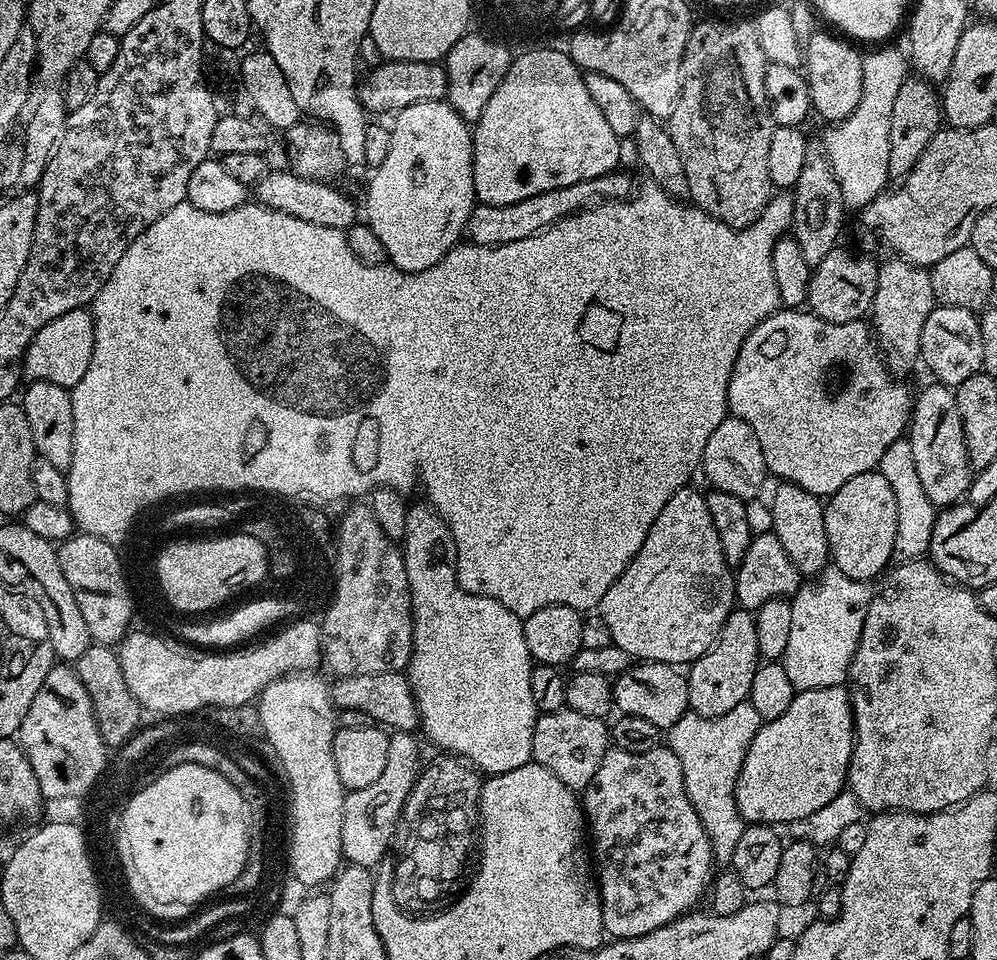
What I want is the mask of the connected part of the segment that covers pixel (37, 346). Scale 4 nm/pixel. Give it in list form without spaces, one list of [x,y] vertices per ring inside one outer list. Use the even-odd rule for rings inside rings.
[[[87,307],[75,308],[54,322],[46,322],[42,330],[34,334],[28,352],[24,355],[22,372],[29,381],[54,382],[71,390],[82,382],[86,370],[90,370],[90,358],[94,354],[94,322]]]

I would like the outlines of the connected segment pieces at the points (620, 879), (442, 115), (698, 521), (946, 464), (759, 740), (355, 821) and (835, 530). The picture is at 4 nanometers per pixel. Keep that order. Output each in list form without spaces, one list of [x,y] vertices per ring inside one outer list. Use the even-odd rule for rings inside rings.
[[[615,746],[609,747],[608,753],[604,755],[598,770],[594,773],[594,778],[590,778],[590,782],[584,787],[582,807],[586,817],[586,828],[590,833],[590,852],[594,857],[594,872],[598,877],[600,901],[602,902],[602,922],[604,923],[604,931],[609,937],[617,940],[633,940],[639,936],[645,936],[666,926],[671,920],[677,920],[679,916],[685,915],[690,909],[693,909],[690,907],[702,900],[714,876],[714,871],[712,872],[712,868],[714,869],[712,843],[686,794],[682,766],[672,753],[671,748],[661,746],[654,750],[646,750],[646,754],[630,754]]]
[[[447,99],[435,100],[434,102],[414,102],[414,106],[406,106],[400,112],[395,113],[393,124],[390,124],[390,150],[386,158],[382,161],[382,166],[378,166],[372,173],[372,181],[368,184],[368,216],[366,223],[372,227],[374,234],[378,234],[378,239],[382,241],[382,246],[386,246],[386,254],[392,267],[403,272],[421,272],[430,266],[434,266],[457,244],[461,243],[468,227],[468,219],[473,208],[478,201],[474,190],[474,166],[472,165],[472,134],[473,129],[469,121],[463,120],[459,114],[448,103]]]
[[[692,486],[679,488],[670,498],[670,502],[666,502],[666,506],[662,506],[662,514],[658,514],[658,518],[654,518],[654,526],[650,526],[650,534],[646,534],[646,542],[642,542],[642,550],[638,550],[638,554],[634,554],[634,558],[626,566],[624,573],[614,582],[614,586],[610,586],[610,590],[606,590],[606,594],[602,594],[598,605],[598,615],[606,622],[606,630],[610,630],[613,644],[626,650],[626,654],[630,654],[640,662],[655,662],[673,666],[691,665],[693,660],[710,650],[710,646],[718,638],[726,618],[734,610],[736,604],[736,581],[733,569],[722,554],[722,542],[718,542],[718,530],[714,530],[714,518],[710,518],[710,510],[704,501],[705,493],[703,491],[695,492],[694,488]]]
[[[931,382],[912,401],[912,415],[906,429],[906,438],[914,454],[918,479],[926,489],[926,498],[943,510],[962,500],[974,479],[974,469],[968,459],[964,441],[964,423],[958,410],[955,391],[949,385]]]
[[[847,687],[797,692],[782,715],[761,723],[758,734],[754,734],[754,742],[750,742],[746,750],[746,758],[734,786],[738,814],[748,824],[787,826],[798,818],[806,818],[806,814],[814,814],[814,810],[822,810],[826,802],[845,791],[853,739],[852,698]]]
[[[393,731],[388,738],[390,751],[386,758],[386,766],[382,770],[382,775],[371,786],[362,786],[362,790],[354,790],[345,795],[344,809],[342,810],[342,856],[347,863],[357,864],[369,870],[375,869],[377,867],[375,864],[387,854],[388,847],[391,844],[393,847],[404,803],[412,787],[416,785],[416,777],[422,771],[420,744],[415,740],[416,738],[411,732]]]
[[[879,470],[863,472],[854,475],[845,485],[840,486],[834,495],[830,496],[824,504],[823,525],[826,527],[829,559],[833,567],[840,573],[846,574],[851,580],[871,581],[876,574],[881,575],[893,559],[896,547],[898,524],[897,495],[894,494],[890,482]]]

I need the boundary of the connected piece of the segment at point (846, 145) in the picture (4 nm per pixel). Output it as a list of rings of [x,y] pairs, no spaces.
[[[876,46],[873,52],[865,51],[862,62],[862,98],[853,112],[845,120],[833,123],[822,139],[822,147],[832,167],[834,178],[841,187],[844,207],[848,210],[864,208],[874,198],[889,187],[890,177],[890,109],[894,107],[894,97],[902,90],[902,82],[910,75],[910,61],[903,51],[896,48]]]

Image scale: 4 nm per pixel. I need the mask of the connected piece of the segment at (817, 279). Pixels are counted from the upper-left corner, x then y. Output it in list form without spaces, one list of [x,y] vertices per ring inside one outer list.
[[[837,246],[823,258],[822,262],[812,268],[812,277],[808,283],[807,307],[818,318],[826,322],[854,322],[864,320],[871,313],[872,299],[878,286],[878,264],[868,256],[851,256],[843,252],[843,247]]]

